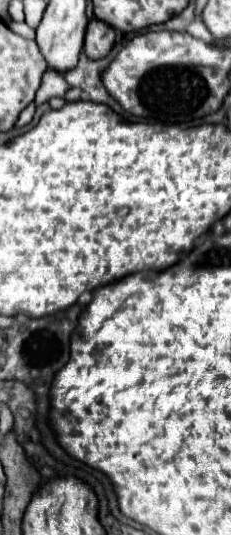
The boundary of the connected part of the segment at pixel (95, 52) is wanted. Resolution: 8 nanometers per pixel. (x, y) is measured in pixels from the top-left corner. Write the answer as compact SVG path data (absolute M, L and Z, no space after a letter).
M92 19L86 27L86 39L84 39L84 51L90 55L90 59L102 59L110 53L116 39L114 27L100 19Z

